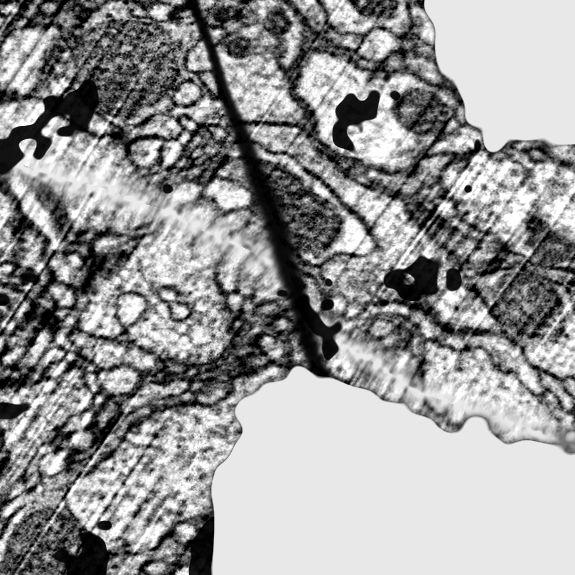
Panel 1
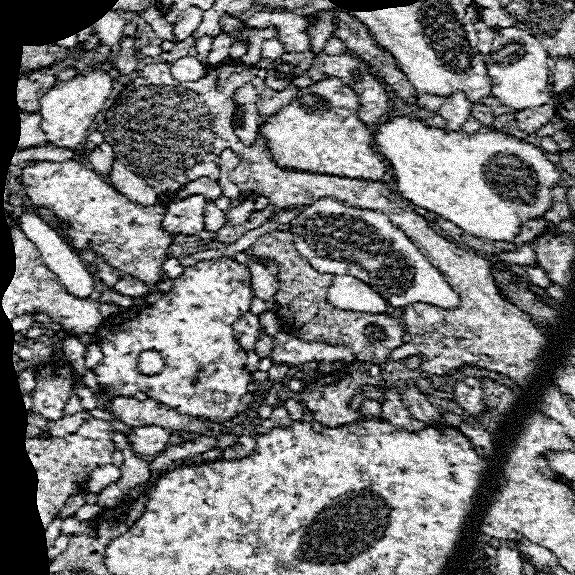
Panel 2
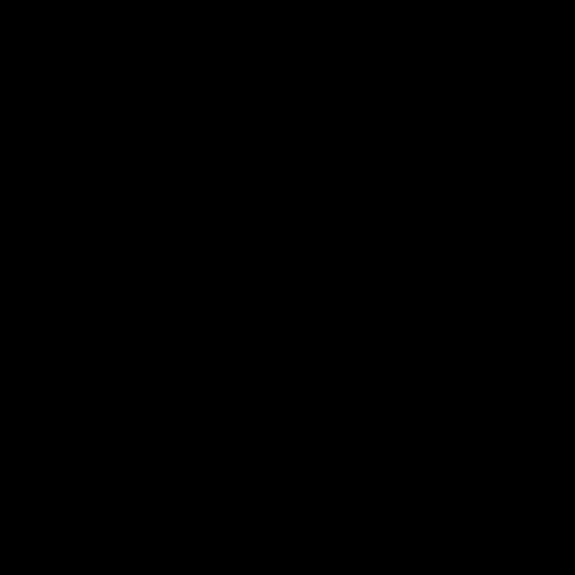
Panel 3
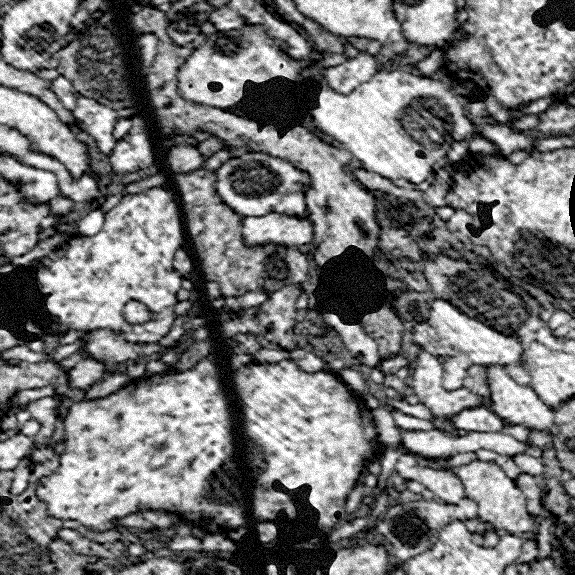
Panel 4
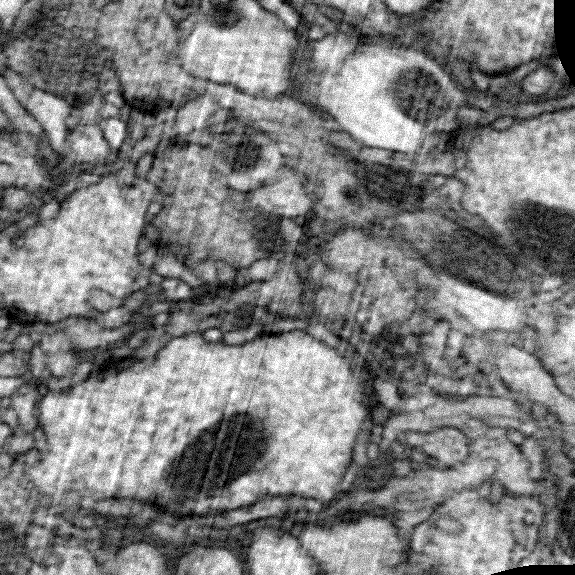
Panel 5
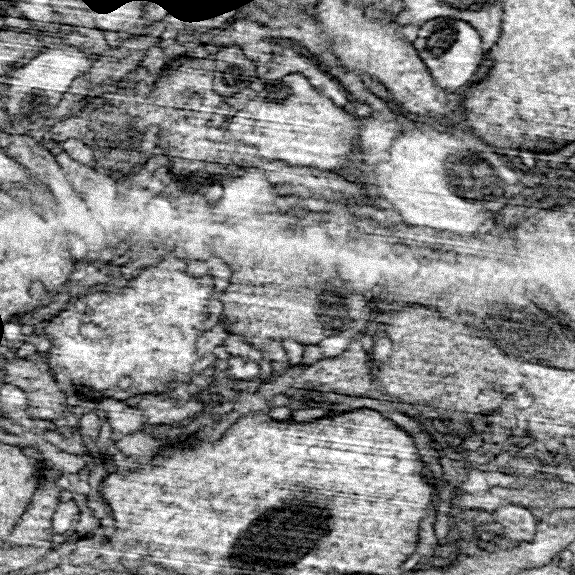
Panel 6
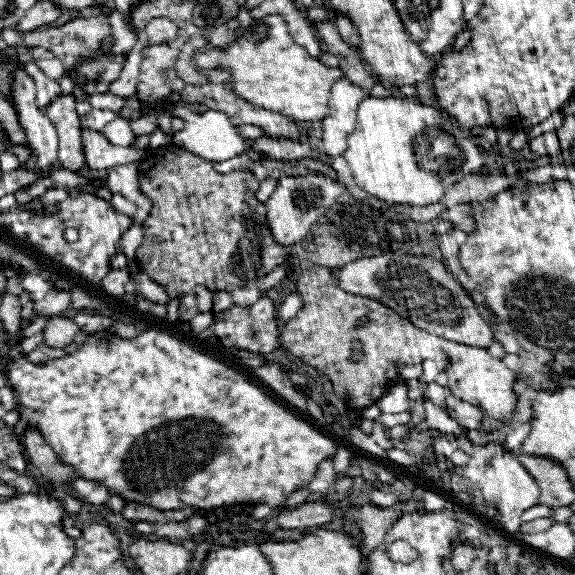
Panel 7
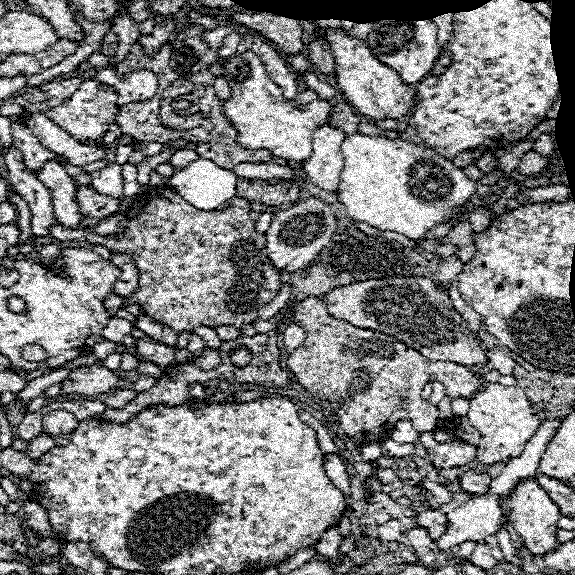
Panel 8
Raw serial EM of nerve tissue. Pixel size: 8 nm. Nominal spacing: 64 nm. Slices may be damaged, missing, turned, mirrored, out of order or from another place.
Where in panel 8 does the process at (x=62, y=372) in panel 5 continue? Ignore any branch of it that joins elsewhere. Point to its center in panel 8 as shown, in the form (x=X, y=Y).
(x=60, y=423)

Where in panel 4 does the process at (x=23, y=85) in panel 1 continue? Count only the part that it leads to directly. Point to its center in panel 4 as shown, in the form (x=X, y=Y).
(x=30, y=30)

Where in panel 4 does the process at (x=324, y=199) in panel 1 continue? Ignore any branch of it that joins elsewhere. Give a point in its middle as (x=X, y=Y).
(x=254, y=185)

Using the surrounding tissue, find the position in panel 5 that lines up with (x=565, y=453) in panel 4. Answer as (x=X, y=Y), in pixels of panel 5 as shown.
(x=567, y=415)

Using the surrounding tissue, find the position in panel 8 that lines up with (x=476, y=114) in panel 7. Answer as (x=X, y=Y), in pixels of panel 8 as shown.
(x=459, y=138)

